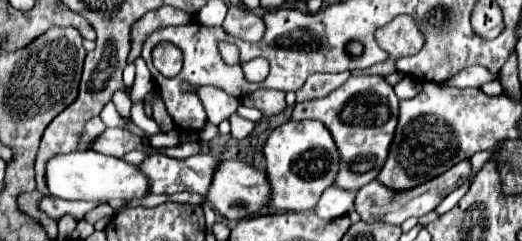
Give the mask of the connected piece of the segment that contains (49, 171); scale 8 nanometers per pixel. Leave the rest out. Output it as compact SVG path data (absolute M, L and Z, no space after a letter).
M76 150L72 154L60 154L52 158L46 166L46 182L48 190L56 198L64 200L92 200L92 202L110 202L110 200L142 200L150 194L150 182L146 174L114 156L100 154L96 150Z

